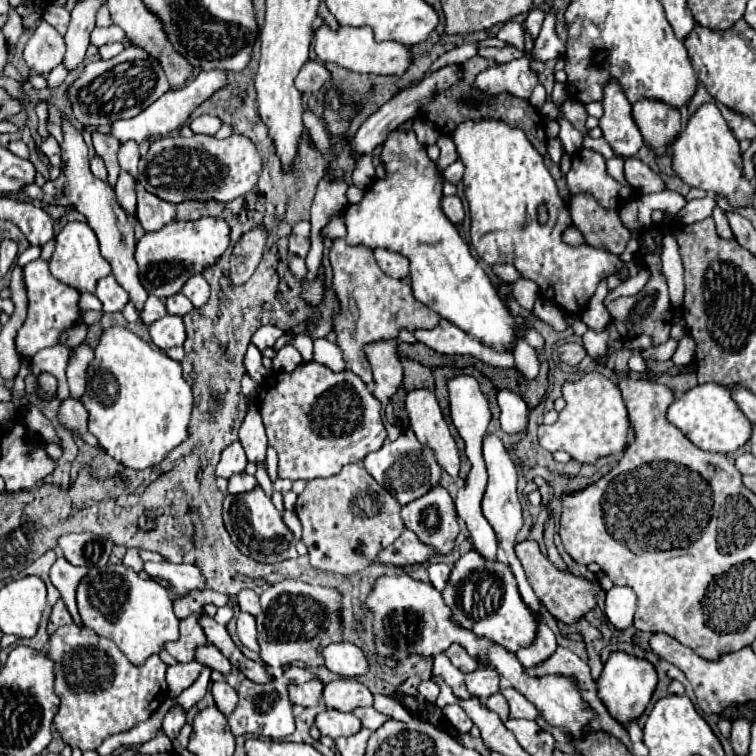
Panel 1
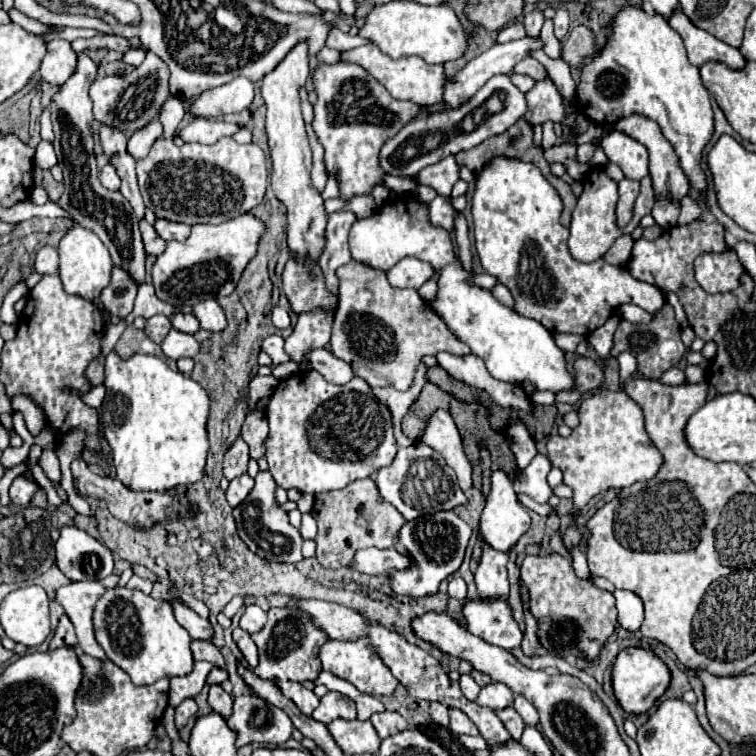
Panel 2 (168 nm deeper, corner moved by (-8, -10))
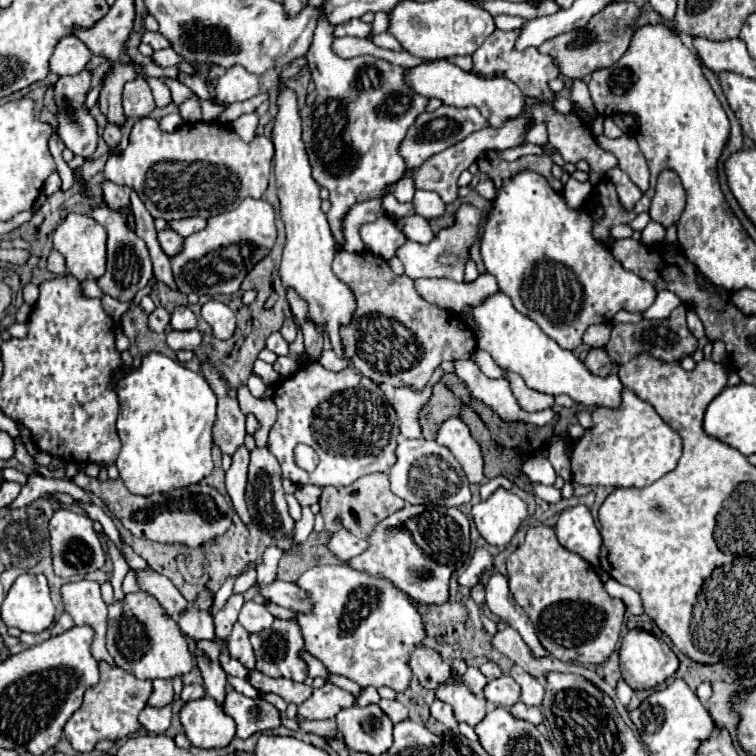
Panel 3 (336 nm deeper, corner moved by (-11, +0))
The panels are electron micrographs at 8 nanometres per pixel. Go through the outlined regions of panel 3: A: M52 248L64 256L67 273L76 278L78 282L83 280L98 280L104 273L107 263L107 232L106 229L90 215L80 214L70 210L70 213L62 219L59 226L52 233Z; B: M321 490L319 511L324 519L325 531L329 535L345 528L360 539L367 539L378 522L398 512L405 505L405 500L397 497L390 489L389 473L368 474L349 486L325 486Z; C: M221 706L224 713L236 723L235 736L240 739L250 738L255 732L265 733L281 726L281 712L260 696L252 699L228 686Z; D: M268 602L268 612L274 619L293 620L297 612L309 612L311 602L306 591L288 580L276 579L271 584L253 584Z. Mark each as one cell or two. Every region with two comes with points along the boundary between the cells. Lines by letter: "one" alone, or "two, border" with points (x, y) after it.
A: one
B: one
C: one
D: two, border (270, 602), (288, 607), (294, 613)

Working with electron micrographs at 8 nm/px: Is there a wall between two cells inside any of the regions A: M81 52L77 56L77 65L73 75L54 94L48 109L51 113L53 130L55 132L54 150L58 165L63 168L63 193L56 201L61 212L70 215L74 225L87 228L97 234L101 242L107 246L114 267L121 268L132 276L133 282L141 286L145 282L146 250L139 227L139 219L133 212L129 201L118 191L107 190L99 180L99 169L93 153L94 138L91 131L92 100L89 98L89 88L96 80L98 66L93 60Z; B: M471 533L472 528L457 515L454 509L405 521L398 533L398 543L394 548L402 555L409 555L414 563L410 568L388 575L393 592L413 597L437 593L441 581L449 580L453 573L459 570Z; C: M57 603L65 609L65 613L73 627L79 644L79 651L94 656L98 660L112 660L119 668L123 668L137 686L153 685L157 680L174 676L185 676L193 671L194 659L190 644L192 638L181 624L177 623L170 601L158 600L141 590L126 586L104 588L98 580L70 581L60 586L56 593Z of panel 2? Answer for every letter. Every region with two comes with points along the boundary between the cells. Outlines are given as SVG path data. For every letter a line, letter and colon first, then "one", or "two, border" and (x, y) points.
A: one
B: one
C: two, border (106, 588), (94, 603), (91, 622), (96, 642), (107, 658)

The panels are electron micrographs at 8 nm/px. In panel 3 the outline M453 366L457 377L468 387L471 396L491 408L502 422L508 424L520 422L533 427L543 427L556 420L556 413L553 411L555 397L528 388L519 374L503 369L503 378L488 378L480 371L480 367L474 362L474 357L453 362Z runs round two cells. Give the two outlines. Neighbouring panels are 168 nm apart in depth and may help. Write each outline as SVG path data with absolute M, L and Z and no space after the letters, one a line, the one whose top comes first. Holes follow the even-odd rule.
M474 357L453 362L455 373L464 382L476 400L491 408L505 423L520 422L533 427L543 427L556 420L553 409L529 413L519 406L512 395L507 379L491 379L480 371Z
M503 369L503 378L507 379L509 386L511 386L512 395L519 402L522 410L533 413L553 409L555 406L555 397L528 388L519 374Z

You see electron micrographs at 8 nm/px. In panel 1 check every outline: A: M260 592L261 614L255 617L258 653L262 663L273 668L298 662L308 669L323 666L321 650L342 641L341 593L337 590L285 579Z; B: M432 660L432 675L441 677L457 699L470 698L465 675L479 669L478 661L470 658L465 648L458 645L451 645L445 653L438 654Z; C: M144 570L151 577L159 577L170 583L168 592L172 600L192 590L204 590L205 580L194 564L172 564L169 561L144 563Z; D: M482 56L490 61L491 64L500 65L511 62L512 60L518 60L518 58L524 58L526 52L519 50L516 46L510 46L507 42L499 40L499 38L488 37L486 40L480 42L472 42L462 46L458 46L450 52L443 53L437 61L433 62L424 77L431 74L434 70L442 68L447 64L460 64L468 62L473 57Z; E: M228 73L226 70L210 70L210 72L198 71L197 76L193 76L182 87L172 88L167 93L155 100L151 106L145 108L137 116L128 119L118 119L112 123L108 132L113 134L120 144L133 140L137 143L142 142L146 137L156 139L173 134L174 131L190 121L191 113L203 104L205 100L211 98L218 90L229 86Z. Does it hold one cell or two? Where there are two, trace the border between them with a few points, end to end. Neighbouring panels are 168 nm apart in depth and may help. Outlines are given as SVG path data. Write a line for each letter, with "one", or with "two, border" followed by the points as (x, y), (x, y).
A: one
B: two, border (443, 653), (454, 664), (465, 673)
C: one
D: two, border (508, 45), (503, 47), (484, 46), (478, 54)
E: one

